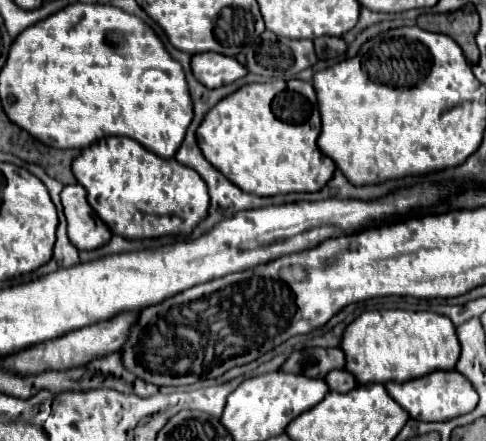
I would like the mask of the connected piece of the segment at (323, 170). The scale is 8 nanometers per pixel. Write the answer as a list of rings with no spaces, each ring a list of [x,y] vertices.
[[[272,81],[272,83],[250,83],[250,85],[244,85],[242,89],[234,91],[232,95],[224,97],[218,105],[214,105],[214,109],[210,109],[210,113],[204,117],[202,125],[198,127],[198,145],[200,145],[202,153],[204,153],[204,157],[218,171],[222,171],[226,177],[230,177],[230,181],[234,181],[234,185],[240,185],[242,191],[254,193],[254,195],[262,195],[262,197],[270,197],[270,195],[286,195],[286,193],[316,193],[332,179],[332,175],[336,171],[336,163],[330,161],[330,157],[326,157],[318,149],[318,145],[316,145],[318,135],[320,135],[320,111],[318,111],[318,101],[316,101],[316,93],[314,93],[312,83],[304,81],[304,95],[300,95],[300,93],[290,91],[286,81]]]

